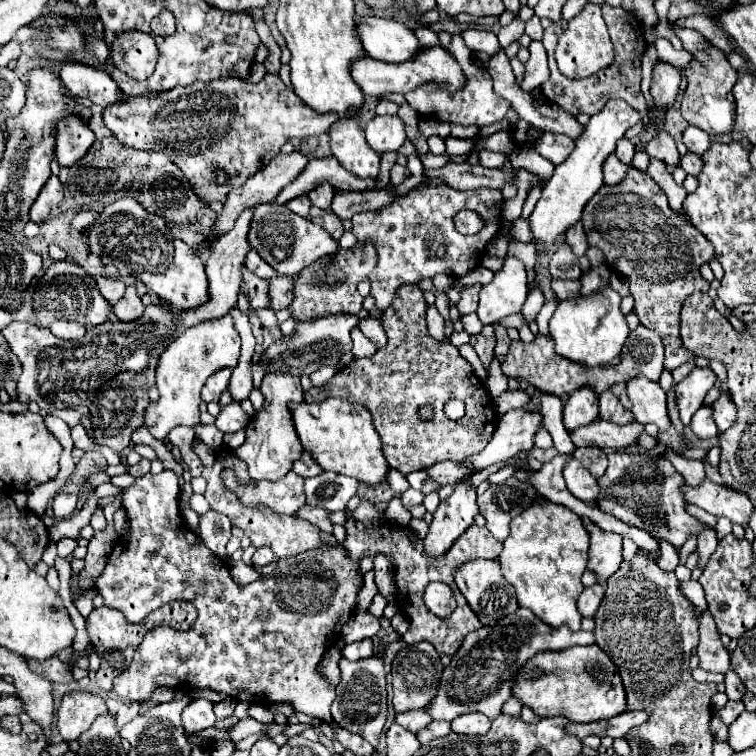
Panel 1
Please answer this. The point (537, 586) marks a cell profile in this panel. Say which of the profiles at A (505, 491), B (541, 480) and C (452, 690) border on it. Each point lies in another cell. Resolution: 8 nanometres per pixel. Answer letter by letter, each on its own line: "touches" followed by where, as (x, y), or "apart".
A: touches (519, 514)
B: touches (563, 505)
C: touches (546, 622)

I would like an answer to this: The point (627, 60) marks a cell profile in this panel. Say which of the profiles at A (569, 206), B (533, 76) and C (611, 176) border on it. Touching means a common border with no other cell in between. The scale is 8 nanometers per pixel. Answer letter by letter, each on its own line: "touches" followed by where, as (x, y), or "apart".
A: touches (621, 99)
B: touches (543, 46)
C: apart

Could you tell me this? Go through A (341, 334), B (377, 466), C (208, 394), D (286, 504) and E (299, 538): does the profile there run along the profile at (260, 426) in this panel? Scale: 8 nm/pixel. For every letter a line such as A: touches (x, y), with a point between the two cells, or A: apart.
A: touches (291, 374)
B: touches (294, 425)
C: apart
D: touches (272, 481)
E: touches (243, 462)

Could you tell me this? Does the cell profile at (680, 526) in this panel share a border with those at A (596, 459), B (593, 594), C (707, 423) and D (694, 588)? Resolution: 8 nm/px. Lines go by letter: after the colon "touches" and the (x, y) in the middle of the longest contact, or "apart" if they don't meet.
A: touches (606, 467)
B: apart
C: apart
D: apart

